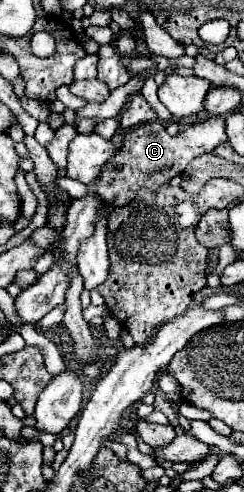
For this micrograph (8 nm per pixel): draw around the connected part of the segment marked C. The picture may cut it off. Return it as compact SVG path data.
M219 117L189 125L185 131L179 131L175 137L171 137L165 131L165 125L159 121L139 125L125 133L119 151L111 157L111 161L103 165L103 171L95 185L95 193L99 193L103 199L107 199L117 207L127 205L129 201L135 199L139 189L145 187L159 191L163 183L171 181L175 175L181 175L191 159L203 153L211 153L223 141L227 141L227 135L225 135L225 123Z

